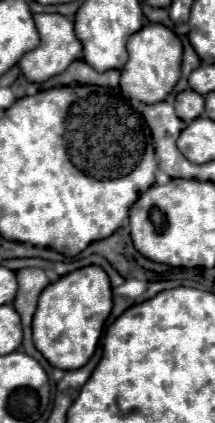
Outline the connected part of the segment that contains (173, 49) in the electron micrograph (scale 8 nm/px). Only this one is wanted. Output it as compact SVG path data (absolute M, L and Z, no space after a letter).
M146 24L142 30L128 38L128 62L120 70L120 88L128 98L156 104L162 102L174 88L180 78L180 64L182 64L182 42L178 36L162 26L162 24Z

